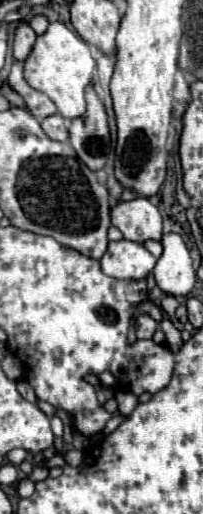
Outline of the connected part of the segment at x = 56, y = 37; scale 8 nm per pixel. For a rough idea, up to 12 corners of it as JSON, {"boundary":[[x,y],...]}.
{"boundary":[[63,22],[23,62],[31,88],[71,120],[85,112],[95,60]]}

